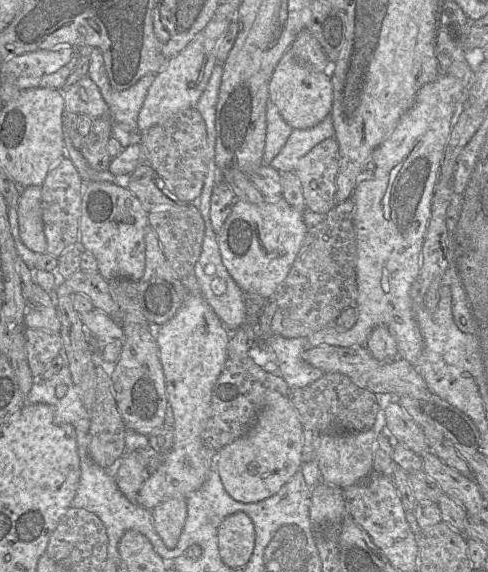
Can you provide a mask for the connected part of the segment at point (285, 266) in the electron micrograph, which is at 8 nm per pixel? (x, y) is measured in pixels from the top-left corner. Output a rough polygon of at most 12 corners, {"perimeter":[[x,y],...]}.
{"perimeter":[[283,198],[239,200],[218,235],[244,294],[268,299],[309,230]]}

